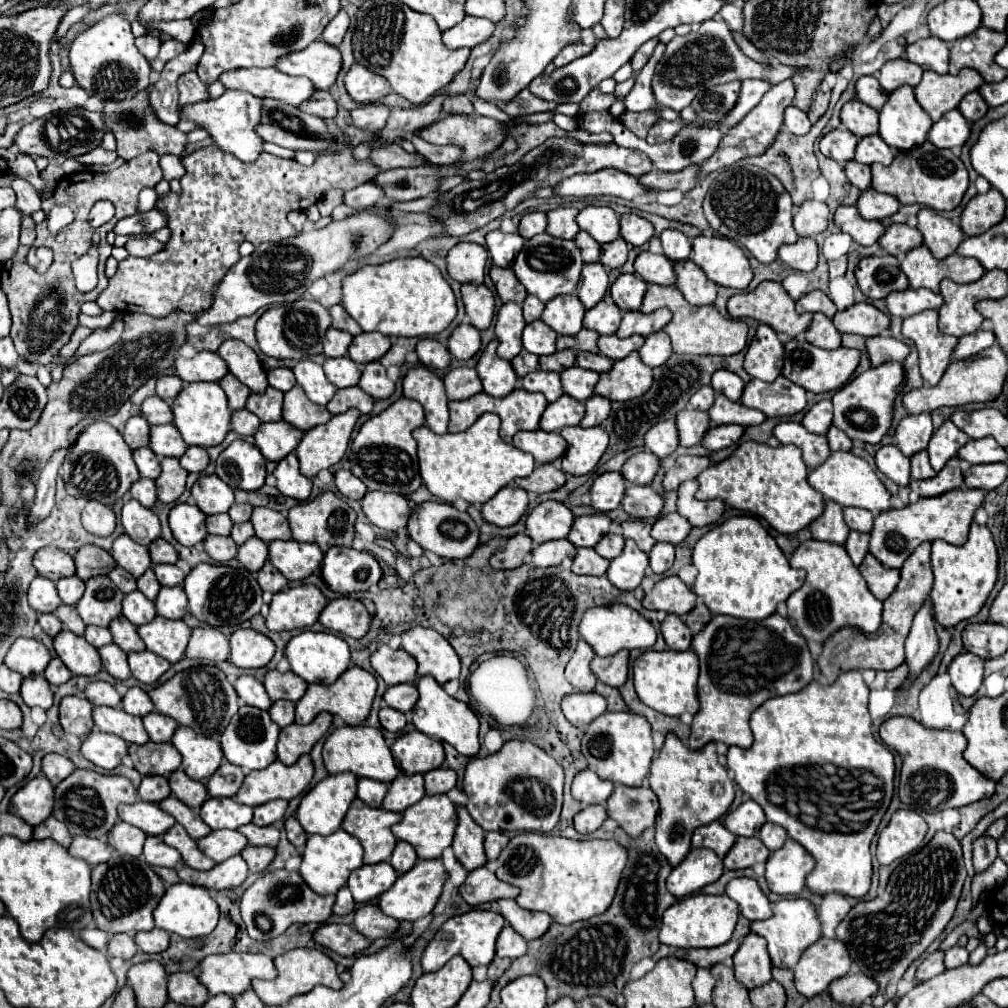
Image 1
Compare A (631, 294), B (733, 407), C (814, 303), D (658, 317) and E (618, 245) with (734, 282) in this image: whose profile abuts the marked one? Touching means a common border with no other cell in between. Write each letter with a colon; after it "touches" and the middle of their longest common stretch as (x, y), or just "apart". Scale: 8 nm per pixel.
A: apart
B: apart
C: apart
D: apart
E: apart

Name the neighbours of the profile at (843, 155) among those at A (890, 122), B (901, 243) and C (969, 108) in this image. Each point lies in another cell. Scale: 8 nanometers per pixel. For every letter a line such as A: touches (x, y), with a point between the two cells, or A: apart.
A: apart
B: apart
C: apart

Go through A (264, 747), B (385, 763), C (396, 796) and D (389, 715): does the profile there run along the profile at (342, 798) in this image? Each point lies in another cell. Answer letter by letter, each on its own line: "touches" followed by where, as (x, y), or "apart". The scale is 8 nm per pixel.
A: apart
B: touches (345, 771)
C: apart
D: apart

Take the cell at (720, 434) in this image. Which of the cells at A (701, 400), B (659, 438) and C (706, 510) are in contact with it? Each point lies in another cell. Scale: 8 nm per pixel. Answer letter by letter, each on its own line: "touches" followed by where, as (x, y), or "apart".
A: apart
B: apart
C: apart

